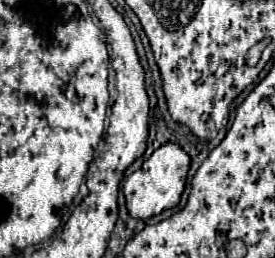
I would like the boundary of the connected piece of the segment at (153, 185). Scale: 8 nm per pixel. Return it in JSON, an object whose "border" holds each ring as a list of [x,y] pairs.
{"border":[[[164,143],[160,145],[150,159],[142,163],[138,171],[134,171],[126,181],[124,181],[124,195],[126,195],[126,207],[132,217],[136,219],[148,219],[152,215],[162,213],[164,209],[172,209],[178,205],[180,195],[186,187],[186,175],[190,167],[190,157],[188,153],[176,145],[176,143]]]}

